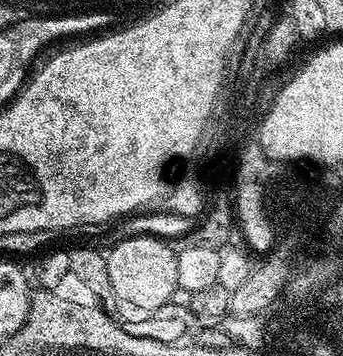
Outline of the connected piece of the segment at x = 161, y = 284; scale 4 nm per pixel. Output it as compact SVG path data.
M149 236L126 238L123 242L114 242L104 257L108 268L109 293L115 294L122 302L135 306L138 310L161 311L170 301L173 290L178 286L175 247L169 241Z

